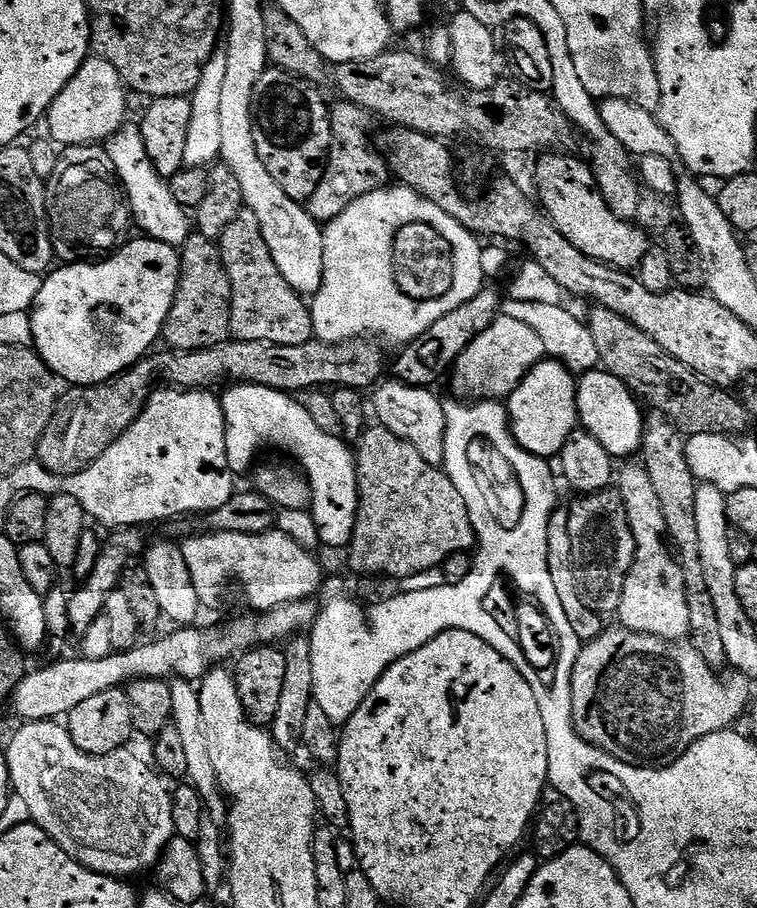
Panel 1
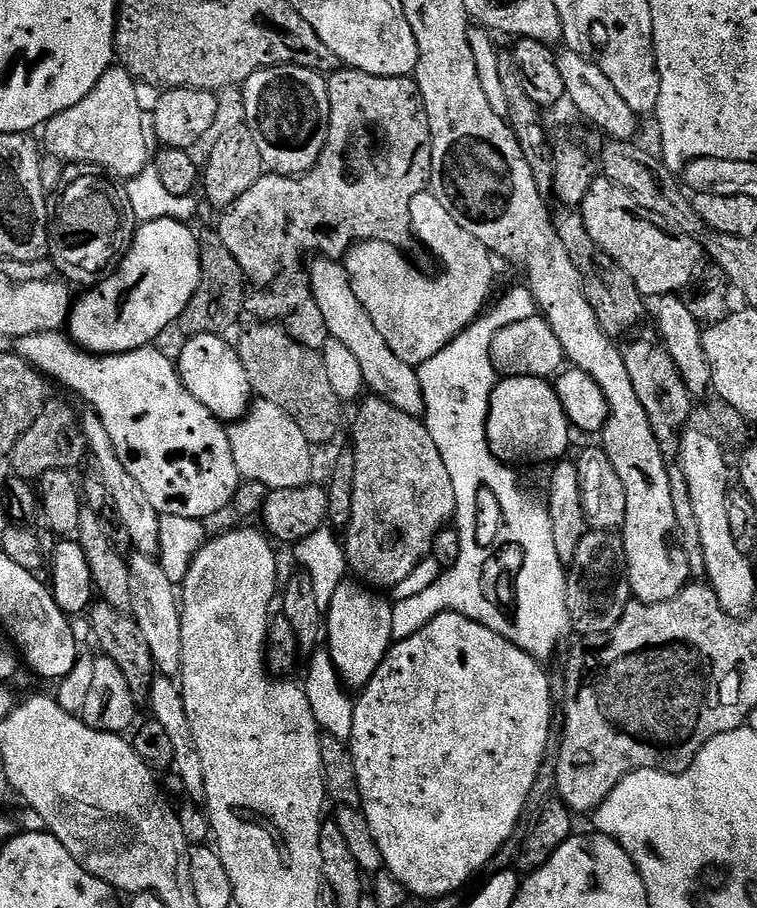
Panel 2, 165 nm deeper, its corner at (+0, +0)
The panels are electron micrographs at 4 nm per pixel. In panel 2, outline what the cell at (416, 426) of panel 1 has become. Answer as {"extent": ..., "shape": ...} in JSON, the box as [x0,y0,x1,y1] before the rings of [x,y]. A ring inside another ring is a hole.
{"extent":[308,258,424,417],"shape":[[[316,258],[311,261],[308,268],[308,283],[312,286],[314,294],[314,302],[318,302],[318,310],[322,310],[322,319],[326,322],[326,330],[329,337],[335,343],[346,346],[346,350],[350,350],[350,354],[354,354],[354,358],[358,362],[358,366],[364,375],[364,383],[377,396],[381,396],[386,402],[390,402],[392,406],[398,406],[398,410],[406,410],[406,414],[411,416],[423,417],[424,414],[424,395],[422,394],[422,386],[420,385],[419,371],[413,365],[402,362],[402,358],[398,358],[398,354],[394,354],[394,350],[390,350],[390,342],[386,342],[386,338],[382,338],[382,334],[378,334],[378,330],[374,326],[374,322],[370,318],[370,314],[366,314],[366,306],[362,306],[362,302],[358,302],[358,298],[352,289],[352,283],[348,277],[348,271],[344,269],[343,263],[337,262],[332,258]]]}

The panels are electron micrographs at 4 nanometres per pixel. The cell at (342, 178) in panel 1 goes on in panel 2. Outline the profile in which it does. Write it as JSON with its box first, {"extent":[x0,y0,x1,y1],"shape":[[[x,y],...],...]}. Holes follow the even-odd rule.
{"extent":[218,66,432,352],"shape":[[[341,66],[327,77],[328,93],[330,94],[330,122],[328,123],[328,141],[318,158],[316,165],[302,176],[278,176],[265,174],[238,198],[228,208],[223,209],[218,225],[218,231],[222,242],[226,242],[226,250],[234,254],[238,266],[242,266],[244,278],[250,291],[246,296],[246,308],[249,313],[253,312],[255,319],[260,322],[275,322],[283,326],[299,344],[310,350],[320,352],[330,343],[330,337],[326,330],[326,322],[322,319],[322,310],[318,310],[318,302],[314,302],[312,286],[308,283],[308,268],[304,256],[300,252],[316,252],[312,254],[336,254],[332,252],[347,253],[349,247],[357,242],[366,240],[387,240],[399,242],[401,245],[414,240],[412,230],[412,215],[410,214],[410,202],[418,194],[422,194],[429,187],[432,179],[432,135],[430,134],[430,122],[424,109],[424,103],[420,97],[420,88],[416,85],[412,76],[375,76],[366,74],[357,68]]]}

